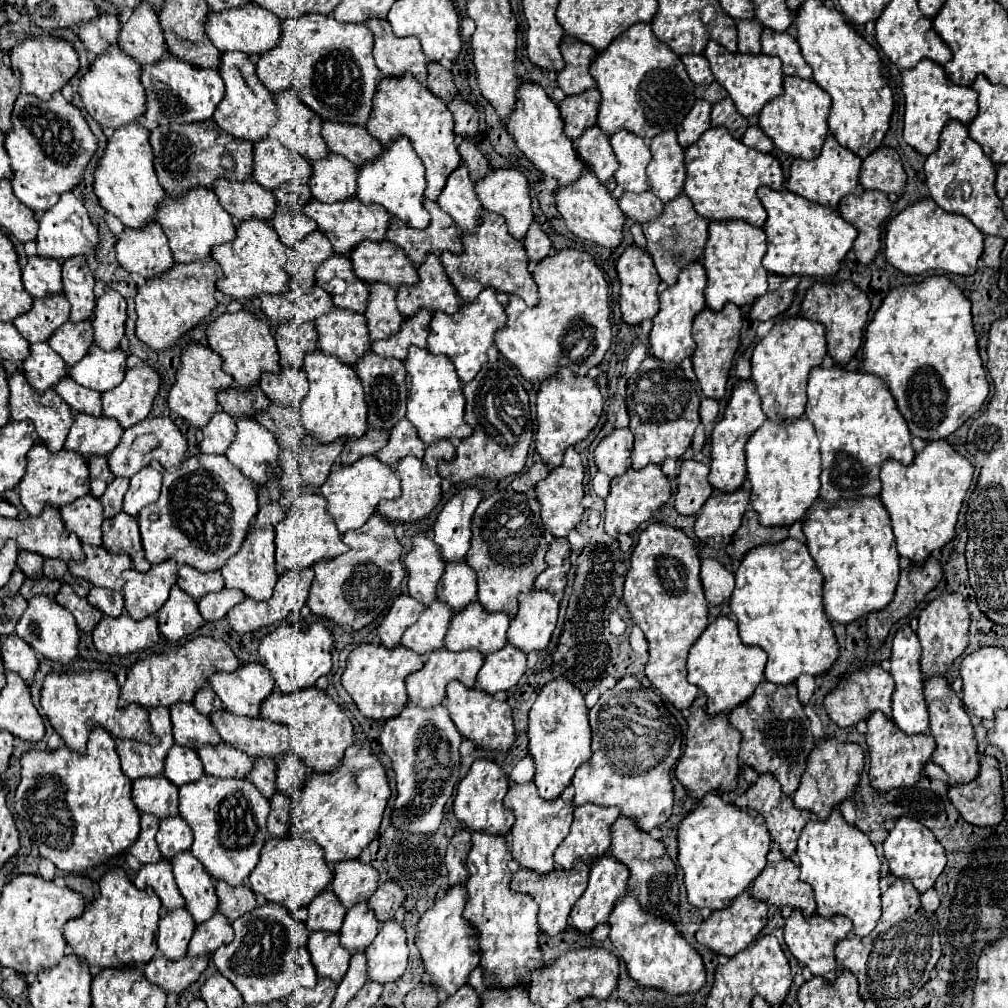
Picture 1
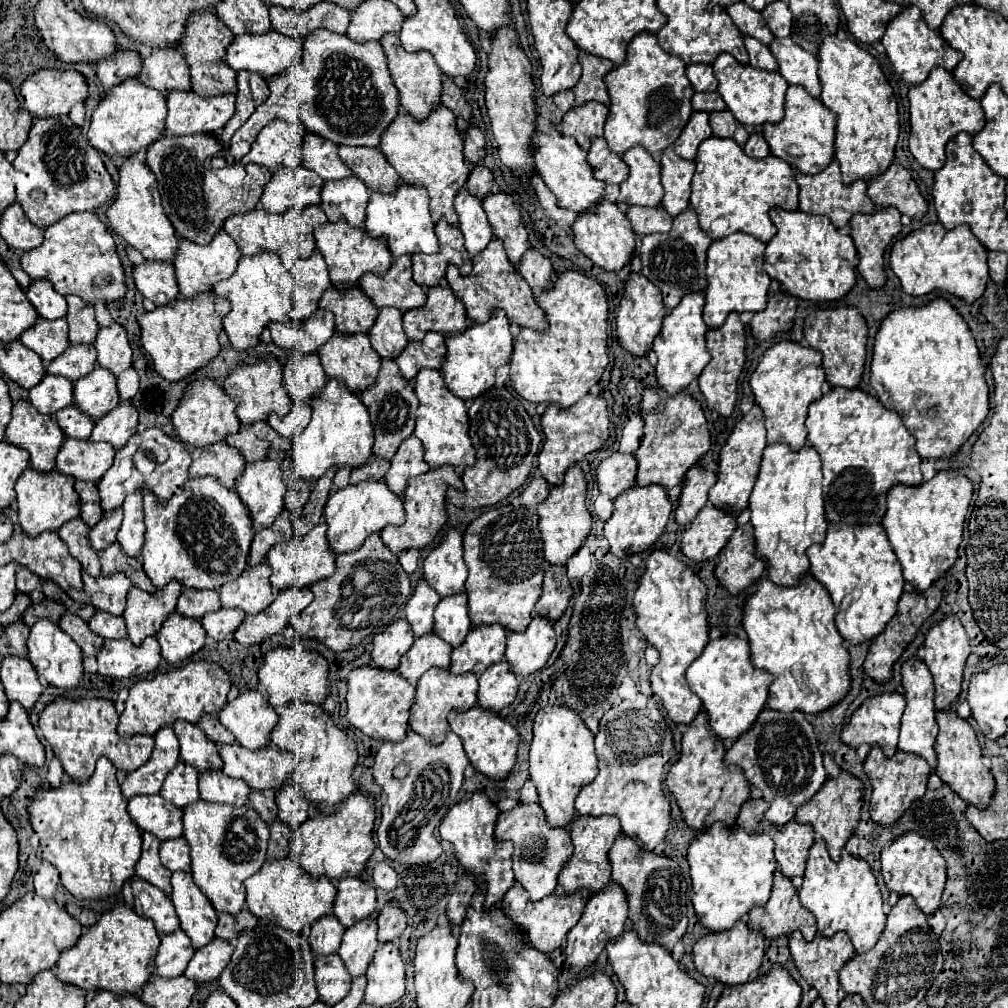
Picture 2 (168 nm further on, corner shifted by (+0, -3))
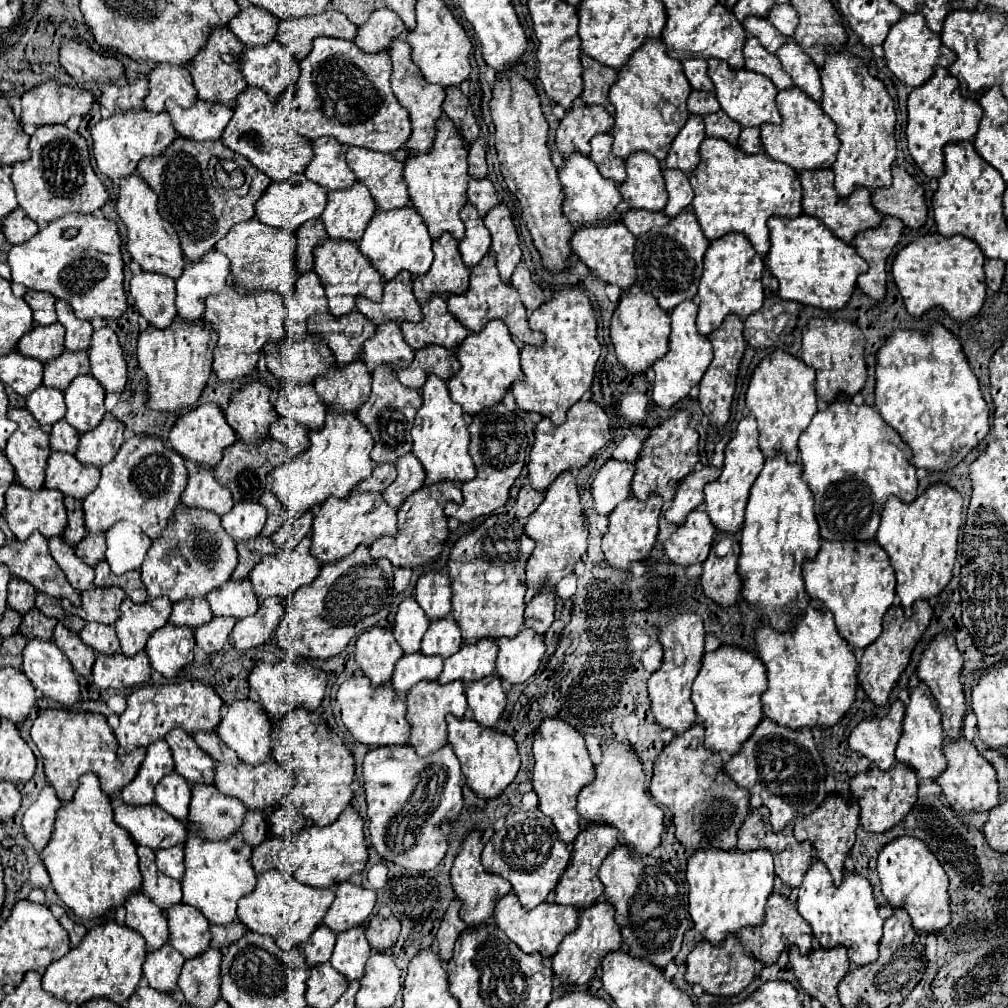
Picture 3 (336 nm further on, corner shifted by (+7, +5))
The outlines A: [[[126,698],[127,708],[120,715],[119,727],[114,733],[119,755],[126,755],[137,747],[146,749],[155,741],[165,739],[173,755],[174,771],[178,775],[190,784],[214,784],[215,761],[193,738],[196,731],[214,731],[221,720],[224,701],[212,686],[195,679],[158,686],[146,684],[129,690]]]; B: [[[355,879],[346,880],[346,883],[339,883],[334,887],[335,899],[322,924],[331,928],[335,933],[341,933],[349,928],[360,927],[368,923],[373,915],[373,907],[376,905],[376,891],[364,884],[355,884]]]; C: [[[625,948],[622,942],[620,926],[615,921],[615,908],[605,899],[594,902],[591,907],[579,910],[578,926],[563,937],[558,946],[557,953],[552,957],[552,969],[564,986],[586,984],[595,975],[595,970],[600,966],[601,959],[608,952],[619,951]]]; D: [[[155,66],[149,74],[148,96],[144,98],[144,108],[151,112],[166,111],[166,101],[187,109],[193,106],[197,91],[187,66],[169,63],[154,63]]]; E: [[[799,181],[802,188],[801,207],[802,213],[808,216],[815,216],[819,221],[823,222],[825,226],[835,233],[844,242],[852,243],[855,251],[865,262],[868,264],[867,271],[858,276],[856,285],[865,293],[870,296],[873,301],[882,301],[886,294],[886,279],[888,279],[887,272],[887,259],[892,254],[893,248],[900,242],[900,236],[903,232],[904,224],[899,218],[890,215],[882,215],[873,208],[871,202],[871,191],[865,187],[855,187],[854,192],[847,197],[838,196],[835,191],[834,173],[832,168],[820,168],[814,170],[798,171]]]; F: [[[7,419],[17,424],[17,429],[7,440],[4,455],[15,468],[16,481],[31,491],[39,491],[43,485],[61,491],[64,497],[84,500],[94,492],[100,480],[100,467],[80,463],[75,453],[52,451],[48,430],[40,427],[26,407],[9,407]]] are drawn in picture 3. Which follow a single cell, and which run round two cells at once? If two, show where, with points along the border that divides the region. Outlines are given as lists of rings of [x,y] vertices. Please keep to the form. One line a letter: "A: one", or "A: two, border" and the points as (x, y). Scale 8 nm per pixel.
A: two, border (192, 735), (180, 726), (177, 726), (173, 727), (164, 738)
B: one
C: one
D: one
E: two, border (883, 215), (877, 226), (861, 230), (853, 238), (852, 242)
F: two, border (52, 451), (45, 464), (45, 471), (43, 473), (44, 484)

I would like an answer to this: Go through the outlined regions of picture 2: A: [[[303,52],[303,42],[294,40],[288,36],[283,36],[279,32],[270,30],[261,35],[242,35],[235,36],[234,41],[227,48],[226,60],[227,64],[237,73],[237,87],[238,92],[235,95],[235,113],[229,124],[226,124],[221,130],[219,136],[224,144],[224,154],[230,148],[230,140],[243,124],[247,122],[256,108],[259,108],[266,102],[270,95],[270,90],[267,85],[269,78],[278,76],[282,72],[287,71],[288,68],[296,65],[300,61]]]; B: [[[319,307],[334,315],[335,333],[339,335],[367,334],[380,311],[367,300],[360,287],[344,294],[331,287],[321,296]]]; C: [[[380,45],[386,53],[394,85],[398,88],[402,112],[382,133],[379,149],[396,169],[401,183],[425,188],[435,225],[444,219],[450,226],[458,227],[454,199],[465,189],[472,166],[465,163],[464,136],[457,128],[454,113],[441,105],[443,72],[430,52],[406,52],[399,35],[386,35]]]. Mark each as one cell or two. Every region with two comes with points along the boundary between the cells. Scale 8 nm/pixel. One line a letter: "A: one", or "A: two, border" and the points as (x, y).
A: two, border (236, 72), (247, 70), (257, 73), (267, 80)
B: one
C: two, border (441, 105), (422, 120), (414, 118), (407, 112), (402, 112)

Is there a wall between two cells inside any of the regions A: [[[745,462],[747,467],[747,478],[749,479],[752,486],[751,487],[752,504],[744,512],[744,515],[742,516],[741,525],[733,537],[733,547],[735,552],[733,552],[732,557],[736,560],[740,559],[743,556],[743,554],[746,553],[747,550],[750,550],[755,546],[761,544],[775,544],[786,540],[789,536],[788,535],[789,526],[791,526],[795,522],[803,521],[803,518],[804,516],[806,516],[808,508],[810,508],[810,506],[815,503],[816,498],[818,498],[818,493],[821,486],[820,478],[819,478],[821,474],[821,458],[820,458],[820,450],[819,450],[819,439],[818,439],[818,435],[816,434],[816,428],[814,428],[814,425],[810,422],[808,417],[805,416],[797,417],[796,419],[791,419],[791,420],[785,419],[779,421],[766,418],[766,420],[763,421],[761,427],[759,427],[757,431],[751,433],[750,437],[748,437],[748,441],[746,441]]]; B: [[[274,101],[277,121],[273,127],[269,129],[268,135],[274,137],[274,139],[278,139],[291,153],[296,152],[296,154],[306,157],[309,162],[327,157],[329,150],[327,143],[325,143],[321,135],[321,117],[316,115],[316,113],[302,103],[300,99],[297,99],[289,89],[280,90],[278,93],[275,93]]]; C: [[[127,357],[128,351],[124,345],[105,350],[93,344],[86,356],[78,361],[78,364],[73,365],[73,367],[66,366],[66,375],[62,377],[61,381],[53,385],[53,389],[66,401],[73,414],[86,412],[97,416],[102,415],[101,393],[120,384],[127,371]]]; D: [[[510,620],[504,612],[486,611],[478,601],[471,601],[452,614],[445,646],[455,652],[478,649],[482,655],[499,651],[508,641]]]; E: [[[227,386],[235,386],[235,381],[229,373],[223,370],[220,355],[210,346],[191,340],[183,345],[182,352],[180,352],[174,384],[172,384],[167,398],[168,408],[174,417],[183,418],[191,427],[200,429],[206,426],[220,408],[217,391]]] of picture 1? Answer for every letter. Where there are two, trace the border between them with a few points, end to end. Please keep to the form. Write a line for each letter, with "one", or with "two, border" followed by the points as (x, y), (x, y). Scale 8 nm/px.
A: two, border (750, 507), (757, 513), (758, 519), (762, 524), (784, 524), (788, 526)
B: one
C: two, border (71, 367), (68, 372), (75, 380), (84, 386), (93, 388), (100, 394)
D: one
E: one

